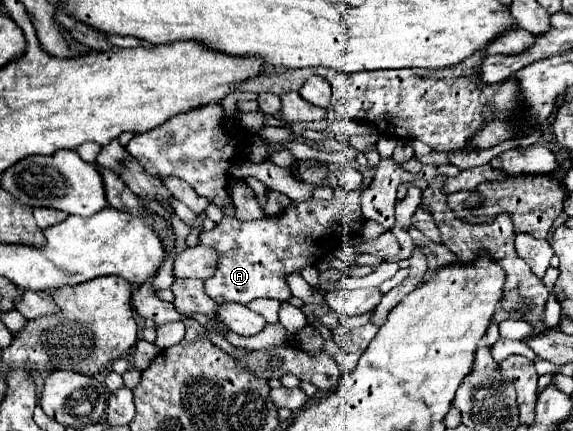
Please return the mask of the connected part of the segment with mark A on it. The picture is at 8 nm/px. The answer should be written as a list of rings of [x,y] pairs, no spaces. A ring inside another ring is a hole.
[[[334,189],[334,199],[324,203],[318,199],[308,199],[308,201],[292,201],[282,213],[274,217],[264,217],[258,221],[238,221],[236,217],[224,217],[220,225],[216,225],[212,231],[204,231],[200,235],[200,245],[212,247],[218,253],[218,267],[216,273],[206,281],[206,293],[216,301],[216,303],[242,303],[248,305],[252,299],[258,297],[268,297],[268,299],[278,299],[278,301],[288,301],[290,299],[290,289],[286,285],[286,275],[288,273],[298,273],[304,265],[316,265],[322,255],[330,253],[332,247],[338,247],[344,237],[346,237],[362,225],[364,217],[360,211],[360,191],[344,191],[344,189]],[[336,223],[340,223],[344,229],[336,231]]]

